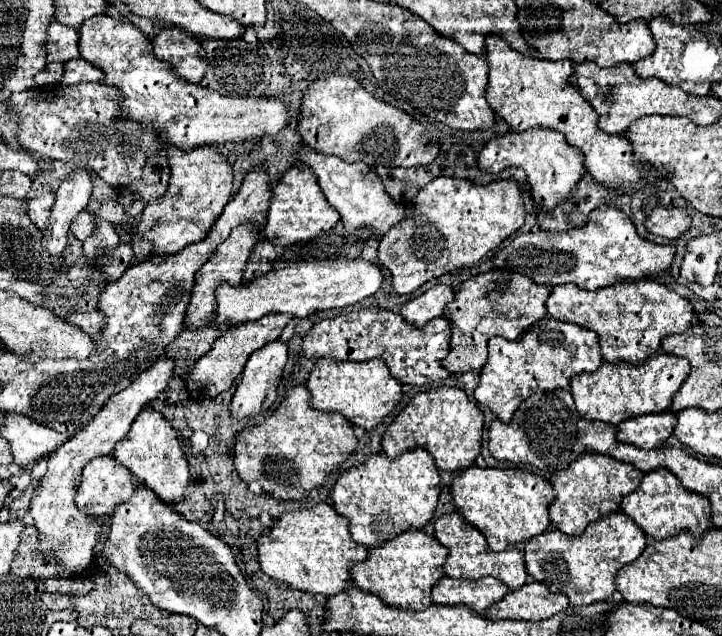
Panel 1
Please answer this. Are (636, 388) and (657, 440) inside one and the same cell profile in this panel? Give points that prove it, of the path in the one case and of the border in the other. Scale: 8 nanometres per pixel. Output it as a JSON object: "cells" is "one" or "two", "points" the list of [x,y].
{"cells":"two","points":[[616,426],[622,423],[622,421],[627,421],[632,417],[647,415],[650,413],[663,413],[668,412],[670,410]]}

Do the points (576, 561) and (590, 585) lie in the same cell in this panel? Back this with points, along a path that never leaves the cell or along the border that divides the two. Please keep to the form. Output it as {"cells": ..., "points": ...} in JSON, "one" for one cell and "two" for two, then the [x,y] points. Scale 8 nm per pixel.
{"cells":"one","points":[[581,574]]}

